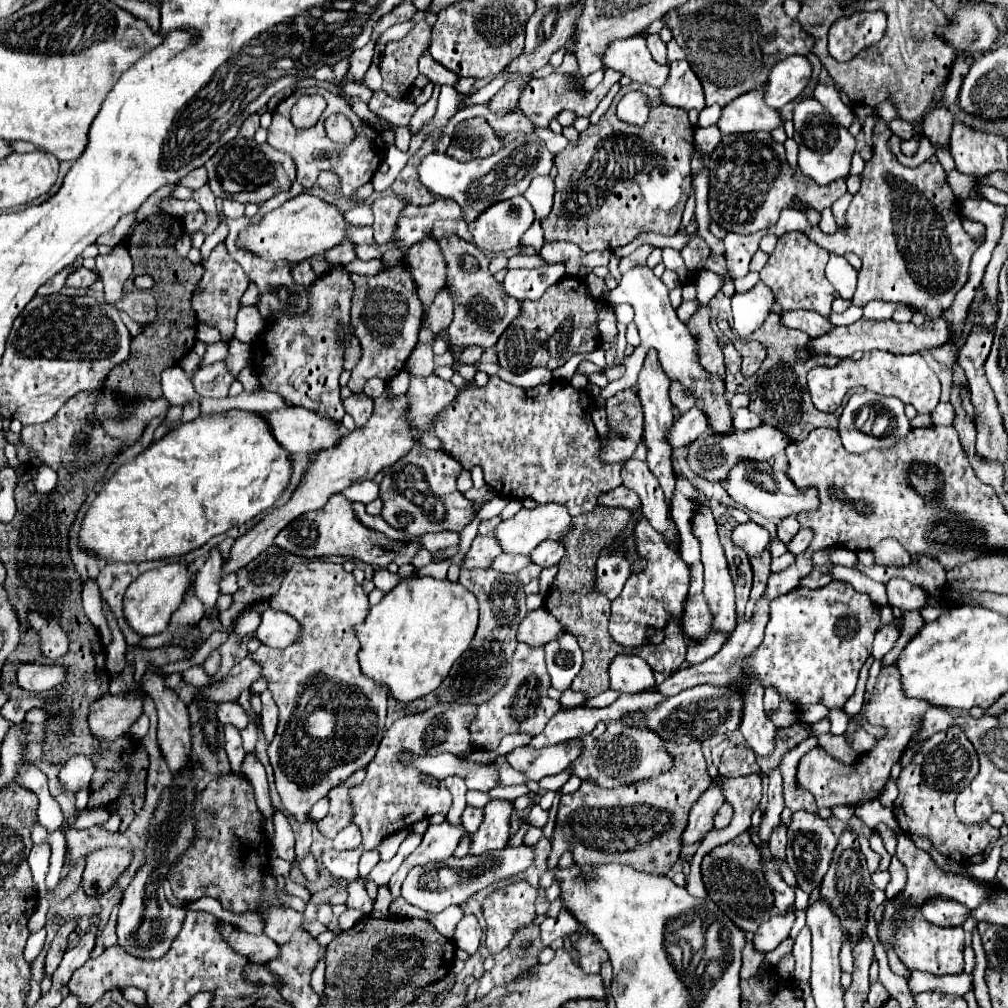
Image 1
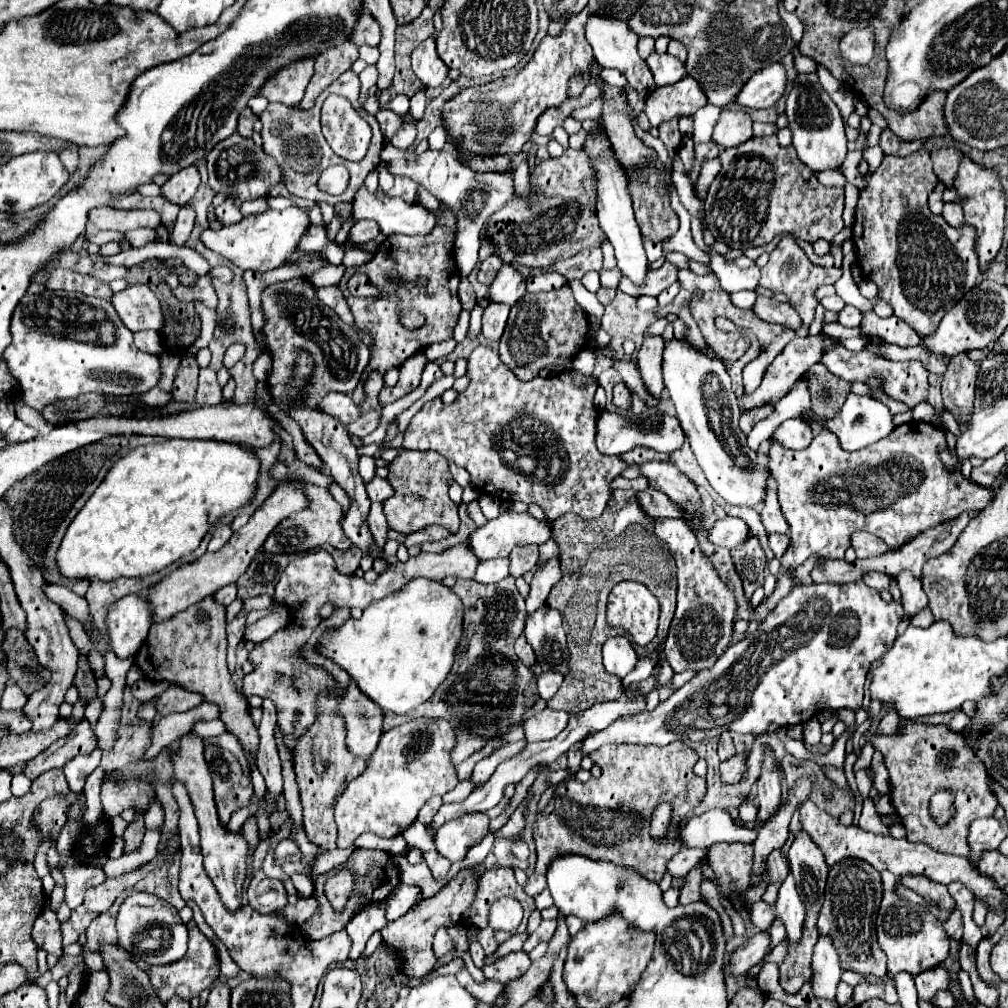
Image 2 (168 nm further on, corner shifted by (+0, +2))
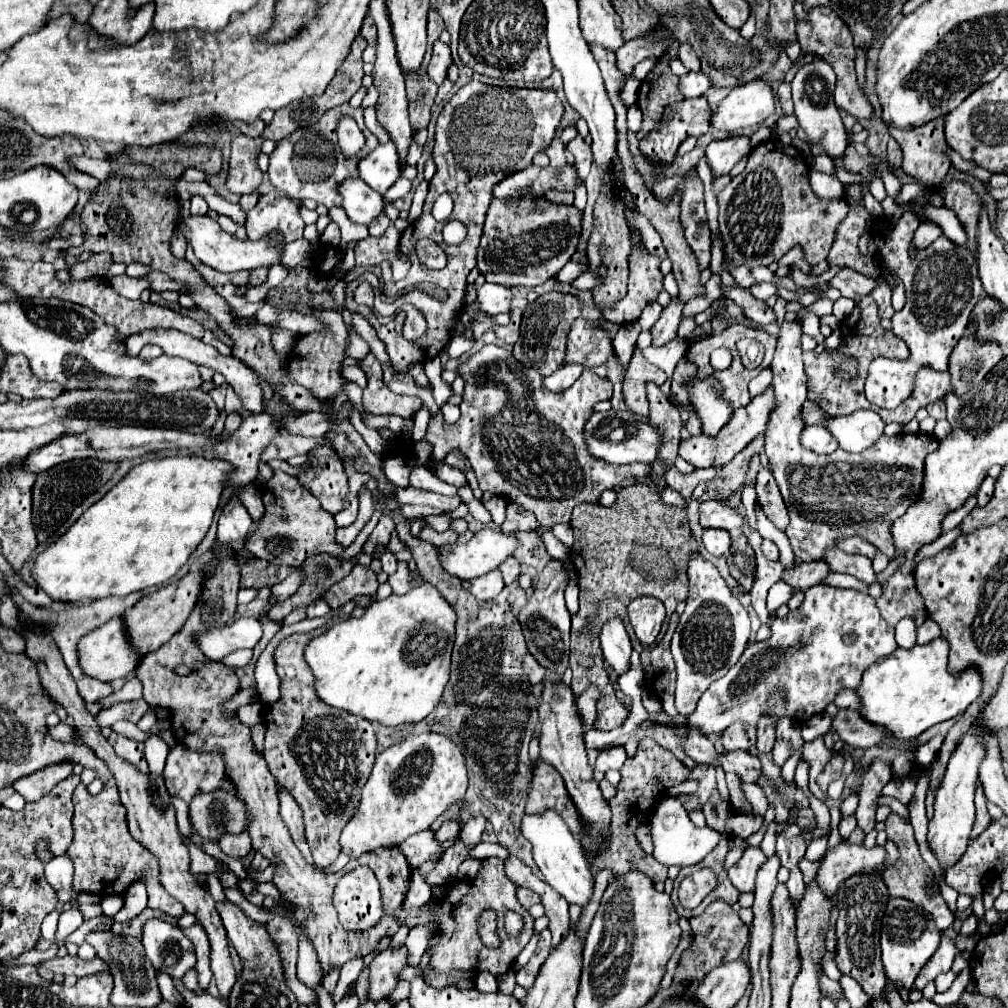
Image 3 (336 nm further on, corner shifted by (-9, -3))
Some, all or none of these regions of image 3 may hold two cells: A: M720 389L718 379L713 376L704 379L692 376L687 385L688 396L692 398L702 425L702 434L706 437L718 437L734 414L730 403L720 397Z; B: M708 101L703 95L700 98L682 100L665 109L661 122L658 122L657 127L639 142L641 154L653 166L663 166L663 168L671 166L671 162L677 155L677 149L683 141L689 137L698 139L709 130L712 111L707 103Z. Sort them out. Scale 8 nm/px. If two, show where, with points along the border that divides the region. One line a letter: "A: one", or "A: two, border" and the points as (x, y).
A: one
B: one

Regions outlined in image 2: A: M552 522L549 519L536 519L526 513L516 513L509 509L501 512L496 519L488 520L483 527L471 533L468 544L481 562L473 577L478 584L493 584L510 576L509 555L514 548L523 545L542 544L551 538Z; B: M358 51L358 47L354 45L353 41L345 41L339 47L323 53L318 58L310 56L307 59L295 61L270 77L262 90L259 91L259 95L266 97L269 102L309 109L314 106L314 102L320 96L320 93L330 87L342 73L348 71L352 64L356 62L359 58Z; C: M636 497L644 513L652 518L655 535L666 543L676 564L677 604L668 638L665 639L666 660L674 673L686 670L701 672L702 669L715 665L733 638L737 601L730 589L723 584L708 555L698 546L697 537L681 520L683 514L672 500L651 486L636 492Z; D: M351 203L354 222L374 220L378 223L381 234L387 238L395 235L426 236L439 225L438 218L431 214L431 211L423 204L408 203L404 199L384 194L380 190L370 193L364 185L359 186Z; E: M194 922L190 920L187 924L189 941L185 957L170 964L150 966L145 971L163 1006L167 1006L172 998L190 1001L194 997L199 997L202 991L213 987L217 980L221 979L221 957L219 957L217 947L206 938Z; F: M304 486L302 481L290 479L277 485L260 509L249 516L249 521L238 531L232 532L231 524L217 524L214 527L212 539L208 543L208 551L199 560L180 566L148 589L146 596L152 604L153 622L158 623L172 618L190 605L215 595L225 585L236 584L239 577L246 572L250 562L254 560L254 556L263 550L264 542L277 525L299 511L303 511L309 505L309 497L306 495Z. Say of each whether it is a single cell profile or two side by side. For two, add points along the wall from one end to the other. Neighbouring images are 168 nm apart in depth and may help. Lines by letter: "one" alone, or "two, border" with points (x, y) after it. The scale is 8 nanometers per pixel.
A: two, border (508, 557), (495, 557), (480, 561)
B: two, border (315, 58), (312, 76), (299, 105)
C: two, border (652, 518), (655, 515), (680, 518)
D: one
E: one
F: two, border (233, 532), (221, 548), (214, 552), (206, 552)

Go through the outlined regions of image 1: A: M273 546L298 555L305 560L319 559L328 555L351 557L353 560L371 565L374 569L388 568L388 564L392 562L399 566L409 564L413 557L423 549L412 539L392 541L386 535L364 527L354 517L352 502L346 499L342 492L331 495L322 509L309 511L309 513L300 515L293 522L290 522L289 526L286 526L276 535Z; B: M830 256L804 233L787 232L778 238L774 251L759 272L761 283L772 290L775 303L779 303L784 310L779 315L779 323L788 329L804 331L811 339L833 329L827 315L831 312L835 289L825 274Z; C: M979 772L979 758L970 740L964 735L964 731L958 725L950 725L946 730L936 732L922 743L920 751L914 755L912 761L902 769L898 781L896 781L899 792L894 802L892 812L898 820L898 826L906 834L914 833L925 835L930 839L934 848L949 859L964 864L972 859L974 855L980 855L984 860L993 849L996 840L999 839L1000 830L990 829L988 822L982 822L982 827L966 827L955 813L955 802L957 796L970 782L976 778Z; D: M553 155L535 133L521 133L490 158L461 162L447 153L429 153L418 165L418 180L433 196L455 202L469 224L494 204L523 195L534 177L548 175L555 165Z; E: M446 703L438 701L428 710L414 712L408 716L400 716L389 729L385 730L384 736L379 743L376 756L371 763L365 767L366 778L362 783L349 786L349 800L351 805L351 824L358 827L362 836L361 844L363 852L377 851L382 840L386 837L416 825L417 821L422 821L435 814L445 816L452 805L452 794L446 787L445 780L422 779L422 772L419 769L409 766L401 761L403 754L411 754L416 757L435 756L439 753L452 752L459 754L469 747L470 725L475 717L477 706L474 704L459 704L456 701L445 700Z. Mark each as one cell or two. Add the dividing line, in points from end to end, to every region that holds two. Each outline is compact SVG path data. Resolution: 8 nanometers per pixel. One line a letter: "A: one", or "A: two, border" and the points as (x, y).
A: one
B: two, border (784, 311), (807, 309), (826, 316)
C: one
D: one
E: one

